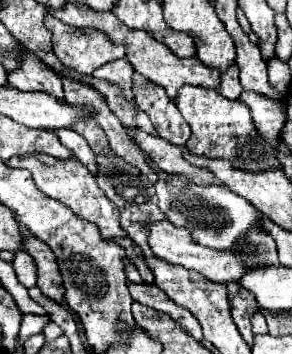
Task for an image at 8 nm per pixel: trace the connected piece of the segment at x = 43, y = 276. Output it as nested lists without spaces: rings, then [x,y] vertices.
[[[27,233],[23,237],[23,249],[33,257],[35,265],[37,265],[37,287],[41,291],[45,291],[47,297],[51,297],[53,301],[61,303],[63,301],[63,281],[61,281],[61,273],[57,267],[57,259],[53,255],[53,251],[35,239],[35,235]]]

